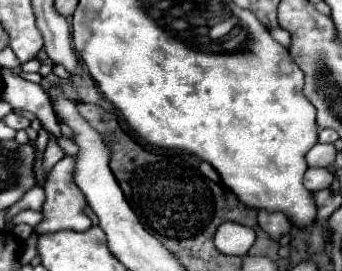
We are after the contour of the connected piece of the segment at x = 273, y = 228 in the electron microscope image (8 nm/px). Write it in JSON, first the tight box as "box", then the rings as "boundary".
{"box":[259,212,291,240],"boundary":[[[259,212],[259,224],[261,228],[265,228],[265,232],[269,232],[269,236],[273,236],[273,240],[281,240],[285,234],[291,232],[291,224],[289,220],[281,214],[281,212],[275,212],[275,214],[267,214],[267,212]]]}

